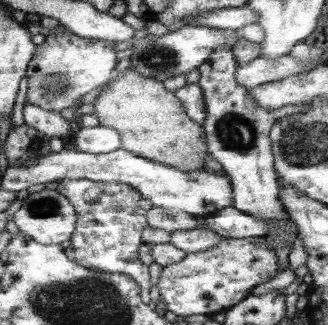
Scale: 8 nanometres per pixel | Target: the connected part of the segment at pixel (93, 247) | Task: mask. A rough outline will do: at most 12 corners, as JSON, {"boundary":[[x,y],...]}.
{"boundary":[[60,180],[77,213],[71,248],[152,302],[138,250],[153,203],[130,184]]}

